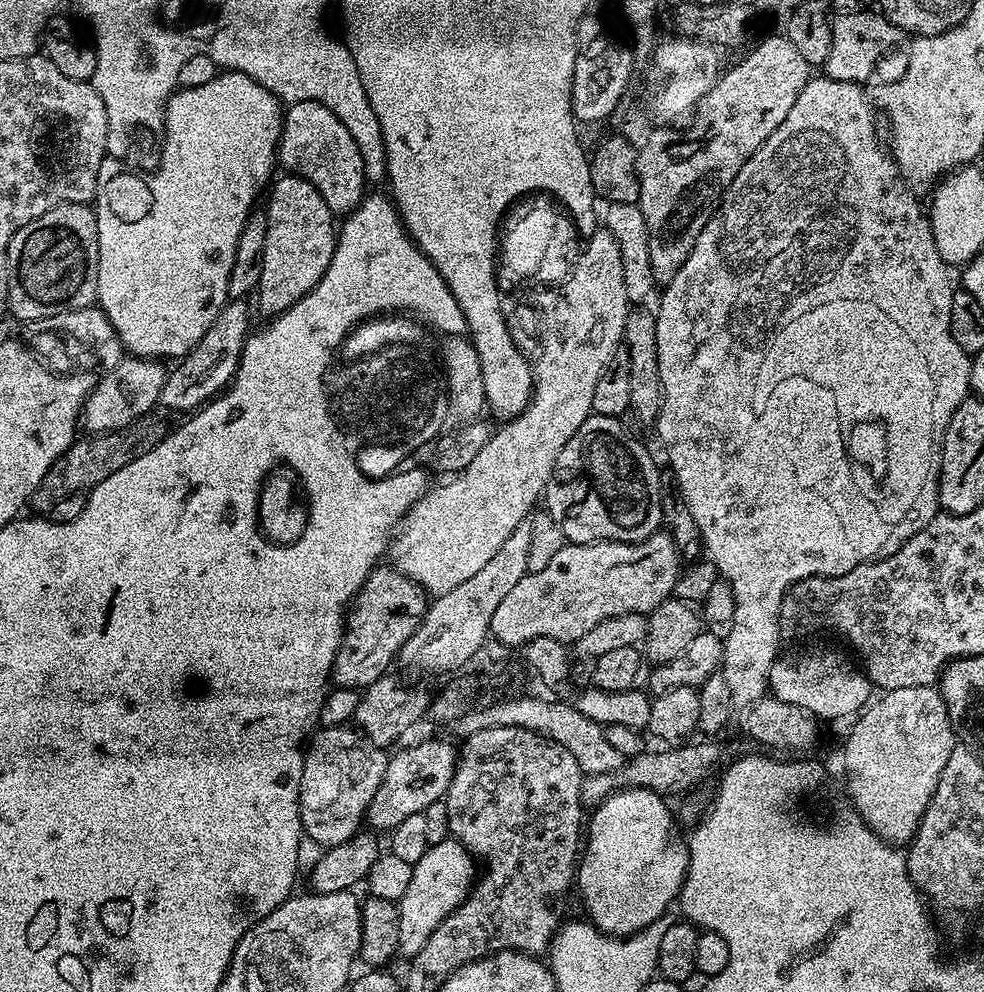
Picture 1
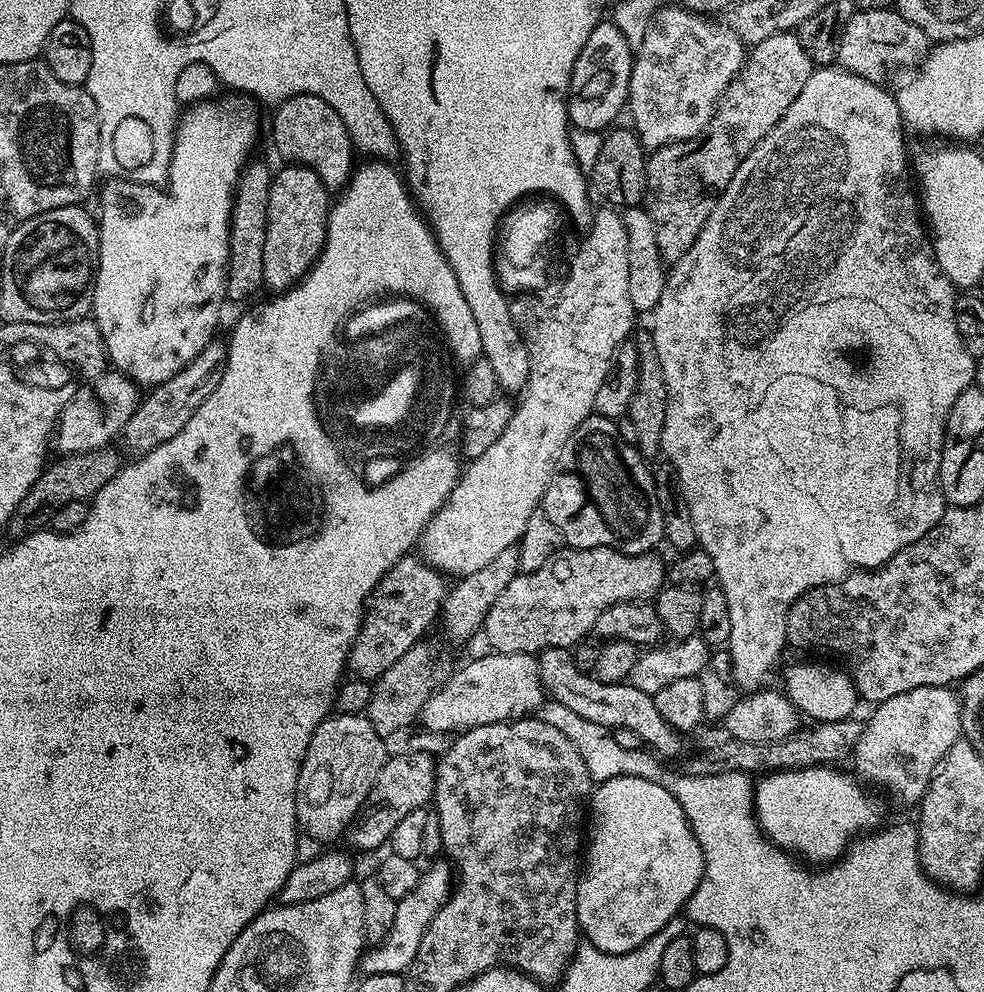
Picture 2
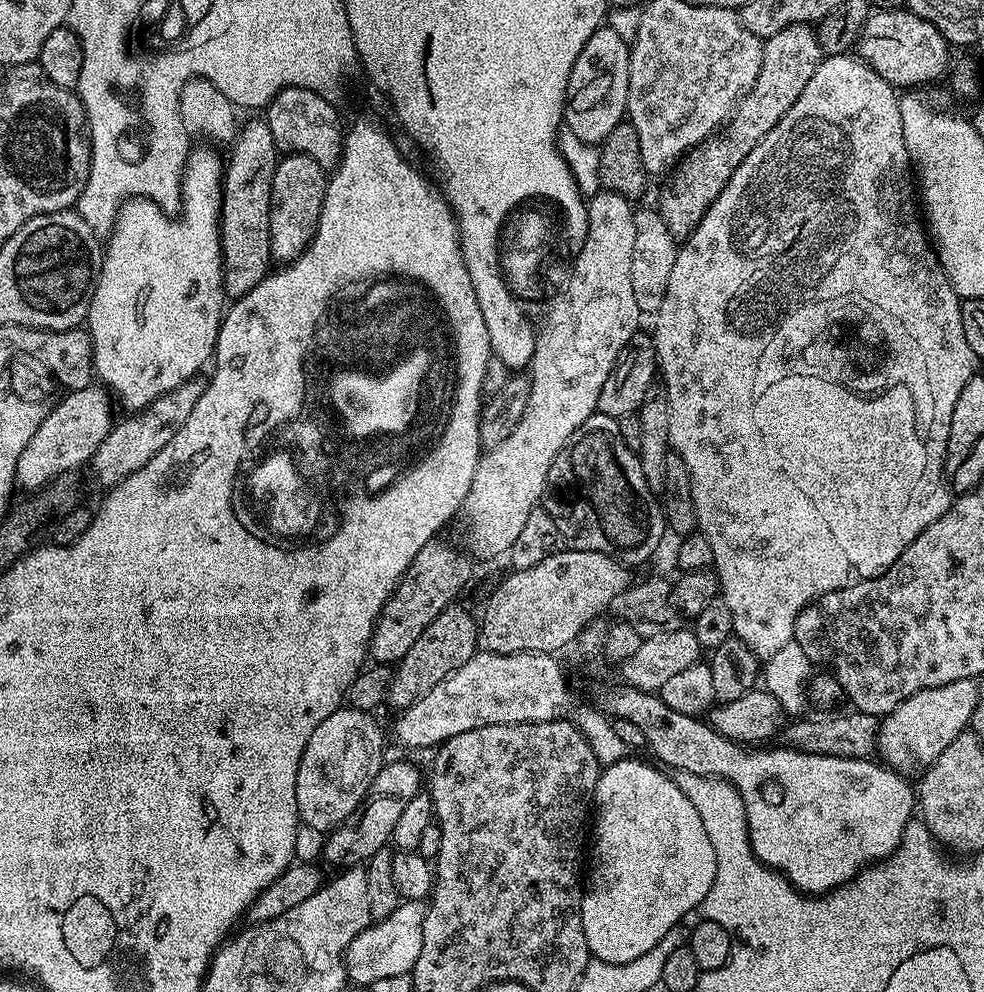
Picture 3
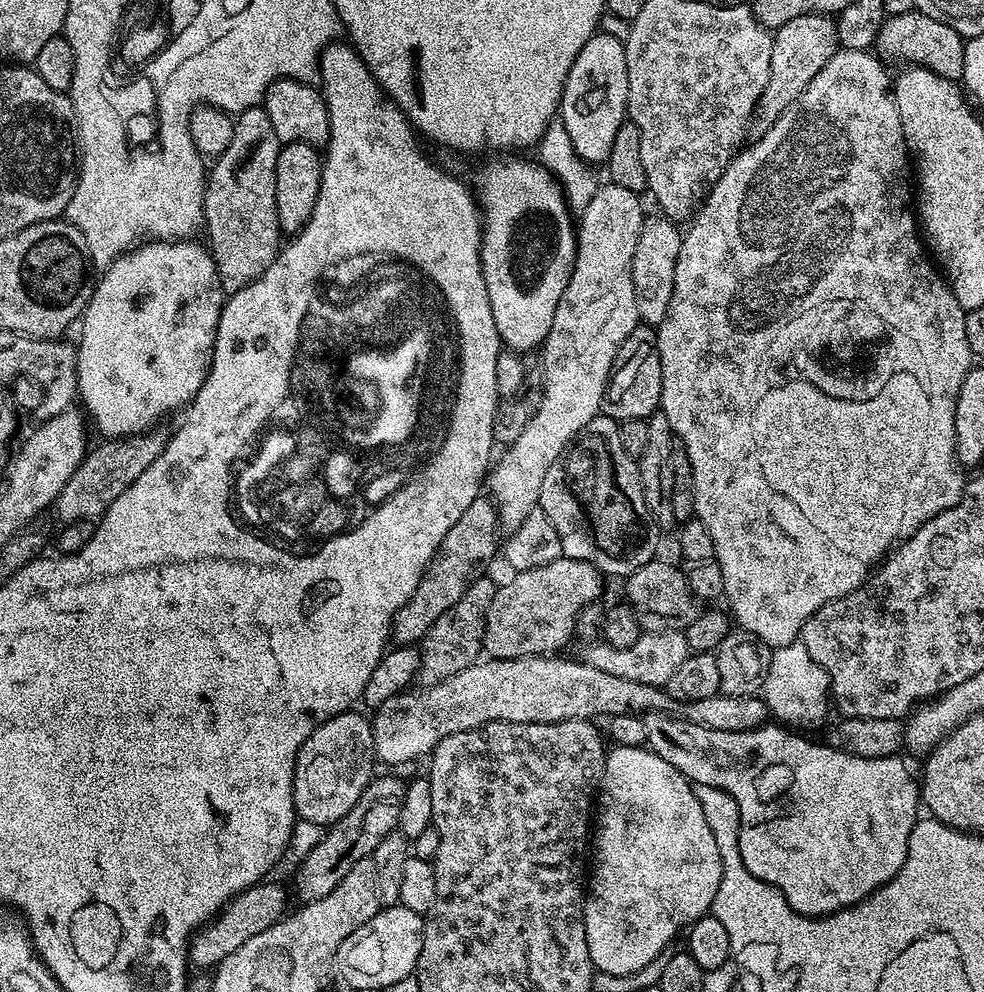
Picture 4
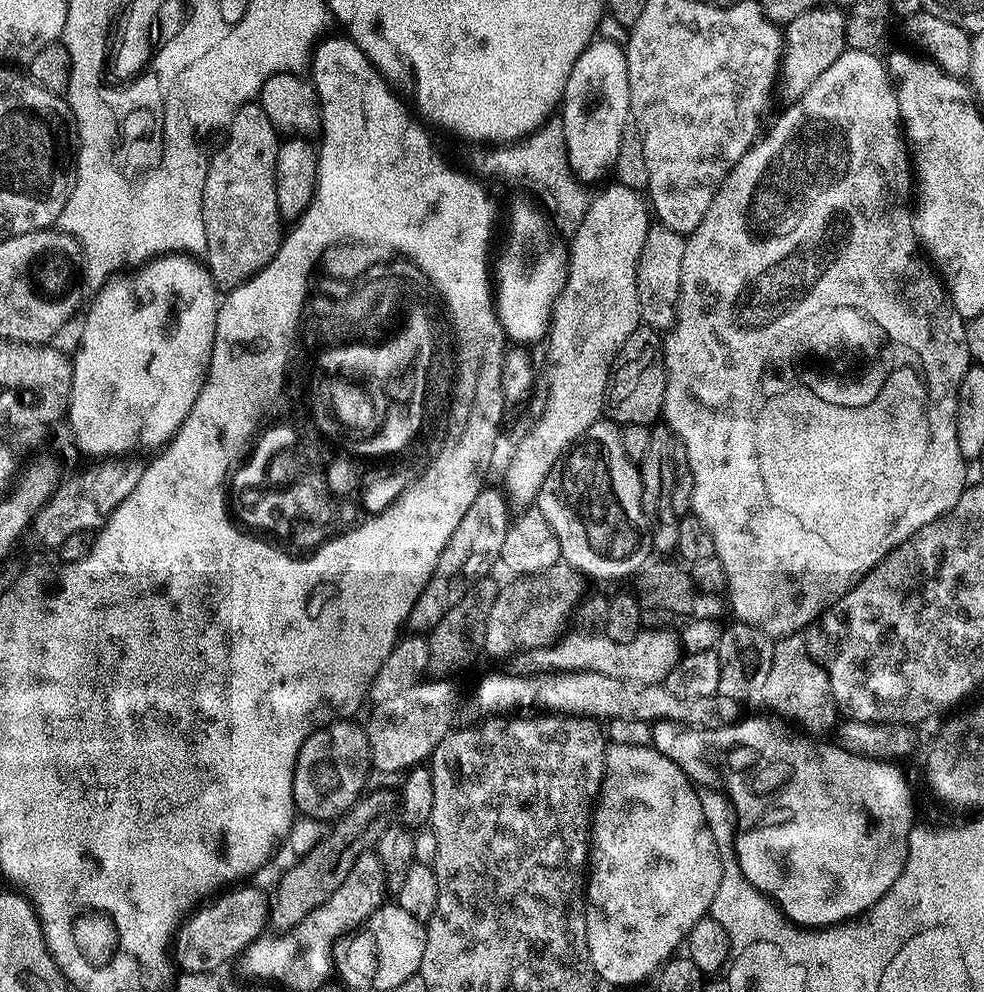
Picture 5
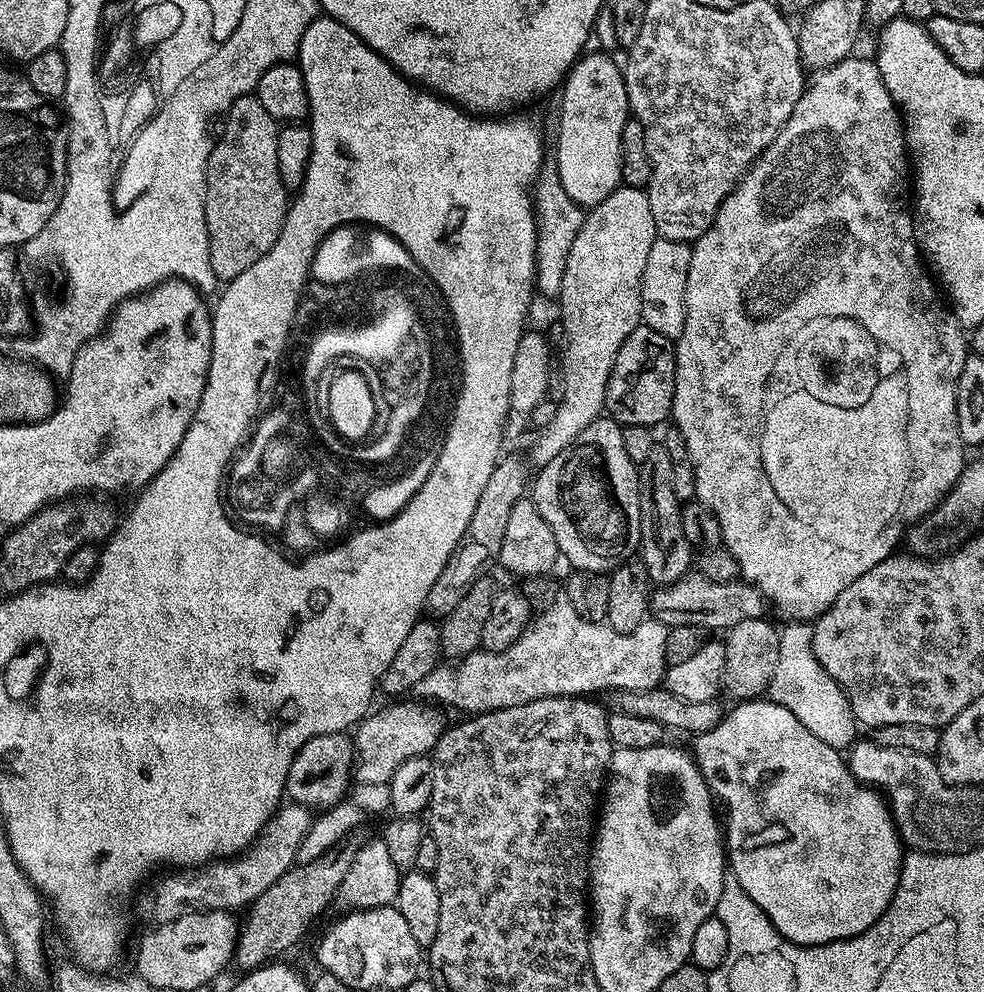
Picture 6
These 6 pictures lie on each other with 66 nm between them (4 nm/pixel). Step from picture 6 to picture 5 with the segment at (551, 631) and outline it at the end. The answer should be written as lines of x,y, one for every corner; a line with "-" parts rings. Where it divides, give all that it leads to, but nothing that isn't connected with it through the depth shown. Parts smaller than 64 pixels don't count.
664,626
645,627
634,638
630,638
630,642
614,642
614,638
596,630
575,631
565,631
547,647
535,649
530,656
536,667
533,669
540,674
597,672
610,674
610,678
626,678
626,682
663,684
682,655
679,635

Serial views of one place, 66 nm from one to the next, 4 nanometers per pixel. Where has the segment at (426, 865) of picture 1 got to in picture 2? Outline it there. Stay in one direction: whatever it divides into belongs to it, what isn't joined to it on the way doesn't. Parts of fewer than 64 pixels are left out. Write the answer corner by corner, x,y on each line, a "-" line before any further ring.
440,858
429,864
432,865
421,871
418,886
414,886
414,890
410,890
406,898
398,901
394,914
394,926
390,926
390,934
386,934
386,938
381,940
378,946
369,947
361,955
358,968
364,976
395,972
403,974
414,962
414,954
418,954
422,934
426,934
426,926
430,926
434,914
438,914
440,907
447,902
454,887
454,869
447,859

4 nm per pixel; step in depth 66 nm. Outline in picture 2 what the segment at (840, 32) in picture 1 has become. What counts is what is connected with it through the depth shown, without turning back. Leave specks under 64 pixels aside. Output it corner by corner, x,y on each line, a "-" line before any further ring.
892,8
865,12
857,10
844,27
836,64
867,80
884,82
887,81
888,72
896,72
899,68
915,69
929,51
928,35
918,30
914,22
906,22
906,18
902,18
902,14

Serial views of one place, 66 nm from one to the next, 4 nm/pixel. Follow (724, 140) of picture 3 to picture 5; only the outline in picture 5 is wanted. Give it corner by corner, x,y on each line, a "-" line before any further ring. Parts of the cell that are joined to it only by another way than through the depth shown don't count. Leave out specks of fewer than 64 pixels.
825,6
811,8
806,14
798,14
783,29
784,52
780,56
780,75
778,92
791,102
799,98
806,90
810,90
810,82
823,74
828,67
846,50
847,15
836,8

